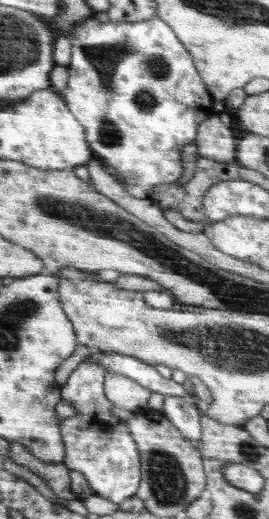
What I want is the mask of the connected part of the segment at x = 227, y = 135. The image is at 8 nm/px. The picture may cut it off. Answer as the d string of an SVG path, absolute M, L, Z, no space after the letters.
M218 114L211 115L199 126L198 137L193 142L199 148L199 155L203 158L219 160L220 162L235 162L238 140L233 136L232 129L220 120Z

